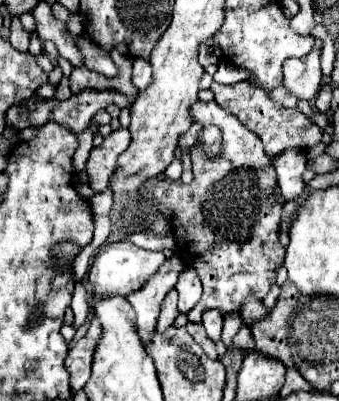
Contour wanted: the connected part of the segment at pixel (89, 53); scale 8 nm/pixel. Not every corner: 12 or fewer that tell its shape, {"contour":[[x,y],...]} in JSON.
{"contour":[[79,38],[77,46],[83,66],[107,78],[117,76],[109,52],[89,38]]}

